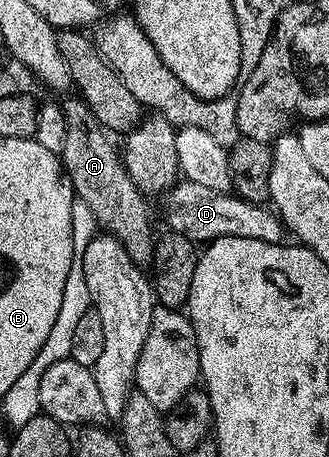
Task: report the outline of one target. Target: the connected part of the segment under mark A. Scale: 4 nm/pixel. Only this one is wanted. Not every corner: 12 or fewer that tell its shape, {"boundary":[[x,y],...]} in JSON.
{"boundary":[[82,98],[59,154],[78,200],[145,265],[146,196]]}

